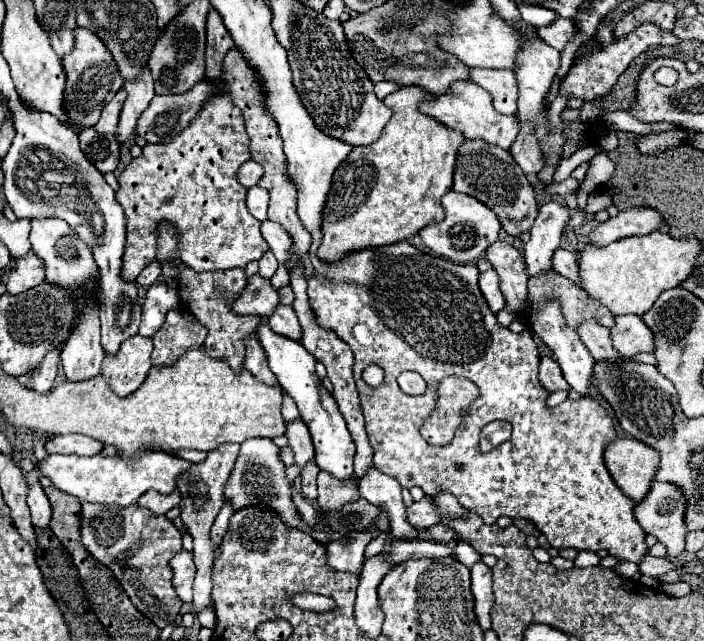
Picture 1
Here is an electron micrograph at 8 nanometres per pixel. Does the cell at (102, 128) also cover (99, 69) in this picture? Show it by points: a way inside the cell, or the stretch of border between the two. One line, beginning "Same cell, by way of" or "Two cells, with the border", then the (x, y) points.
Two cells, with the border (94, 128), (95, 124), (97, 124), (97, 122), (99, 121), (103, 108), (115, 97), (115, 94), (117, 94), (117, 92), (120, 89), (123, 89)

